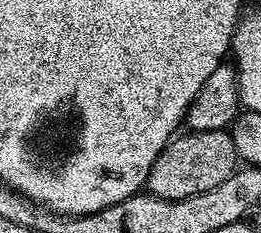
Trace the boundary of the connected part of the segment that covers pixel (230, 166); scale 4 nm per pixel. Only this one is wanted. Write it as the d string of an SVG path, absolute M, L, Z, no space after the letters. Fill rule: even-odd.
M213 130L186 132L183 135L183 138L177 137L168 142L150 166L148 190L158 198L180 200L191 198L200 192L208 192L208 188L216 188L216 184L228 180L228 176L239 169L240 159L238 149L234 147L233 133Z

